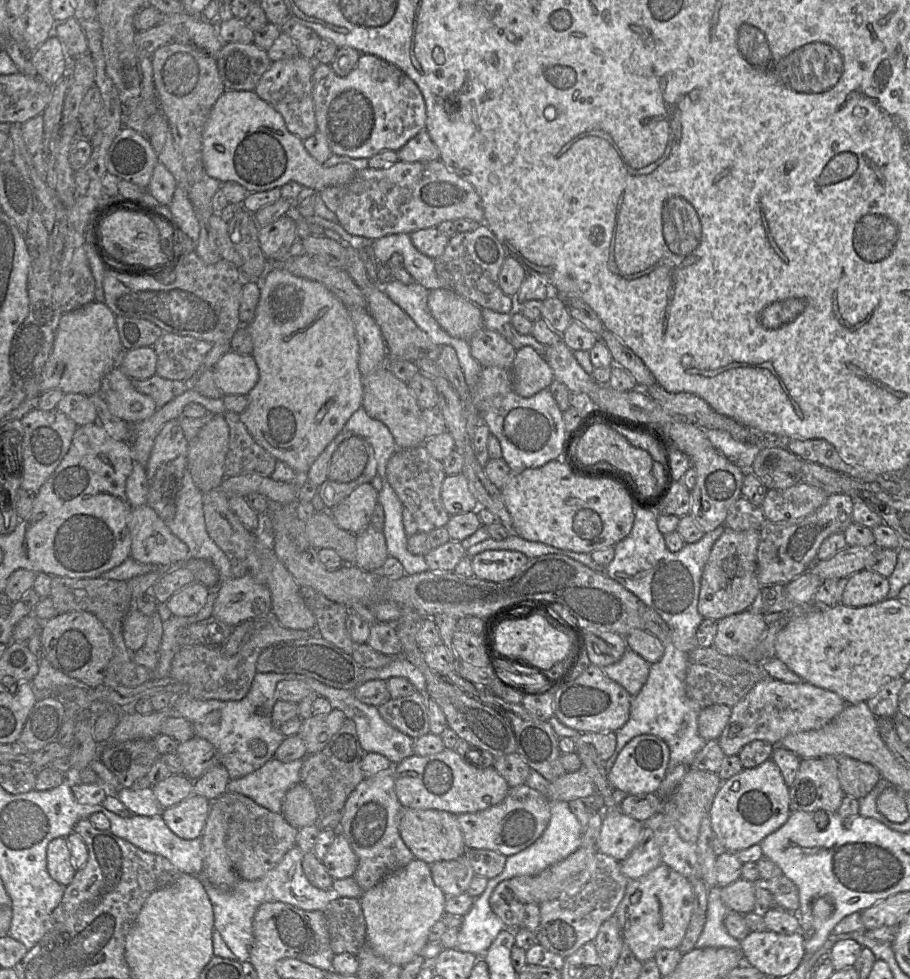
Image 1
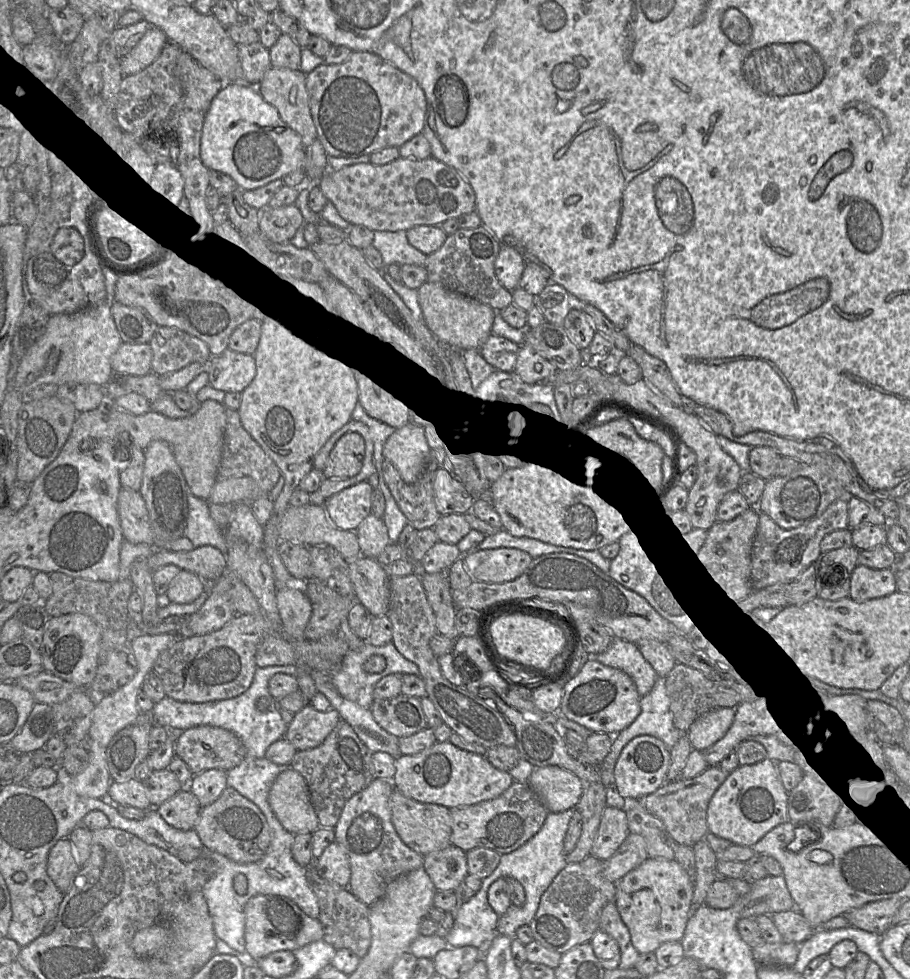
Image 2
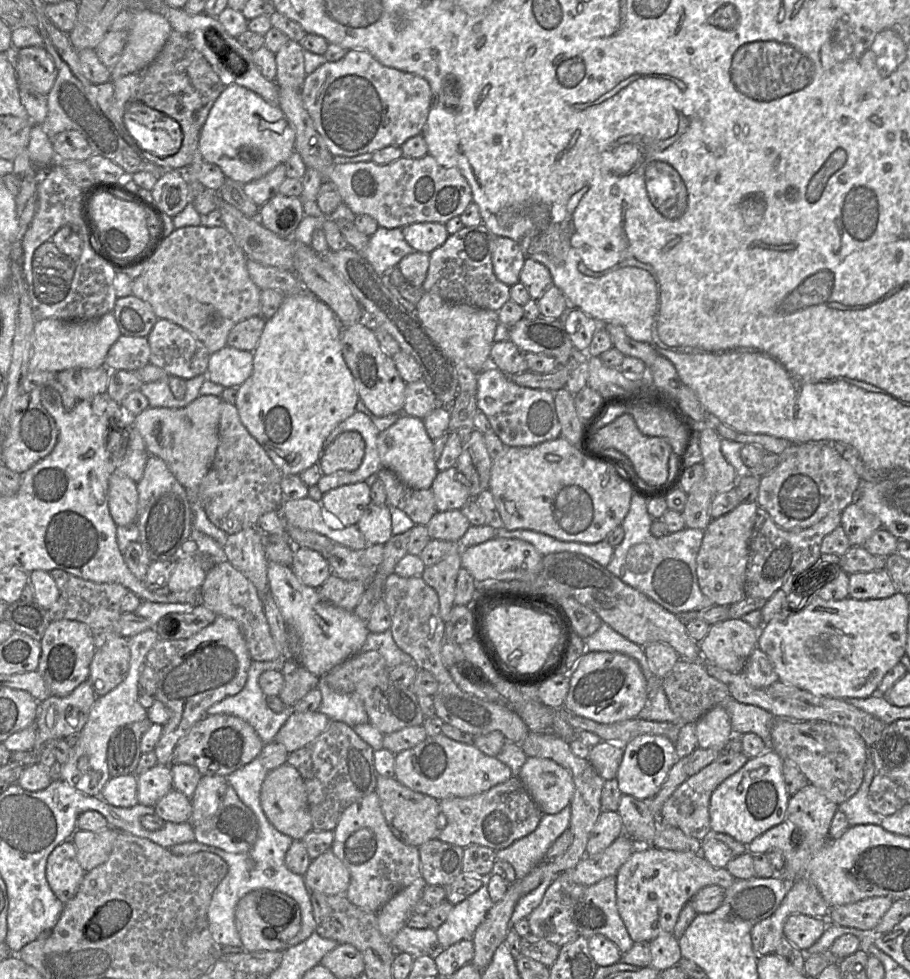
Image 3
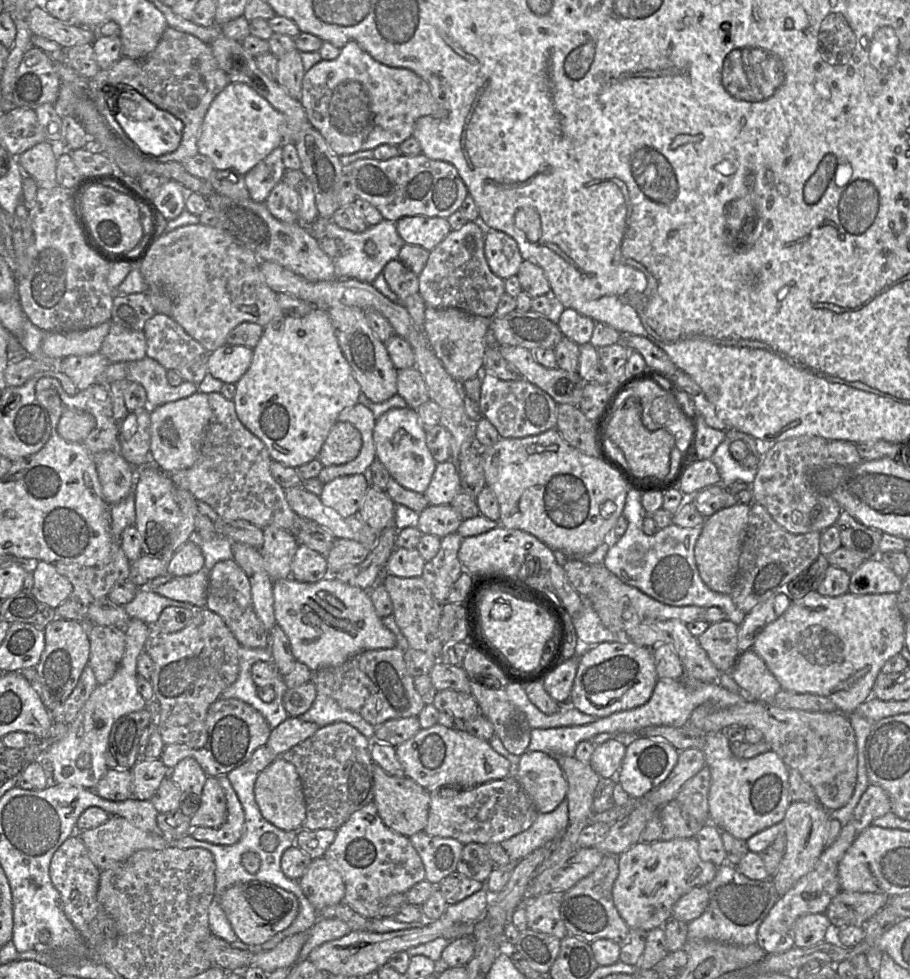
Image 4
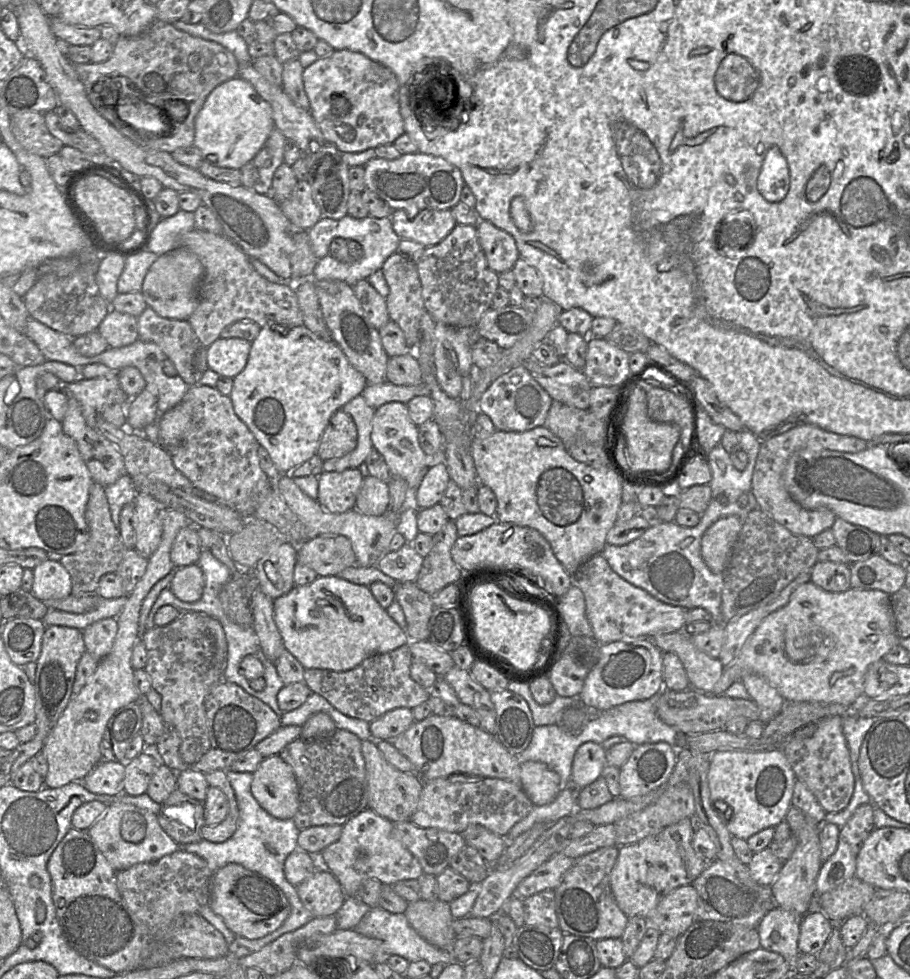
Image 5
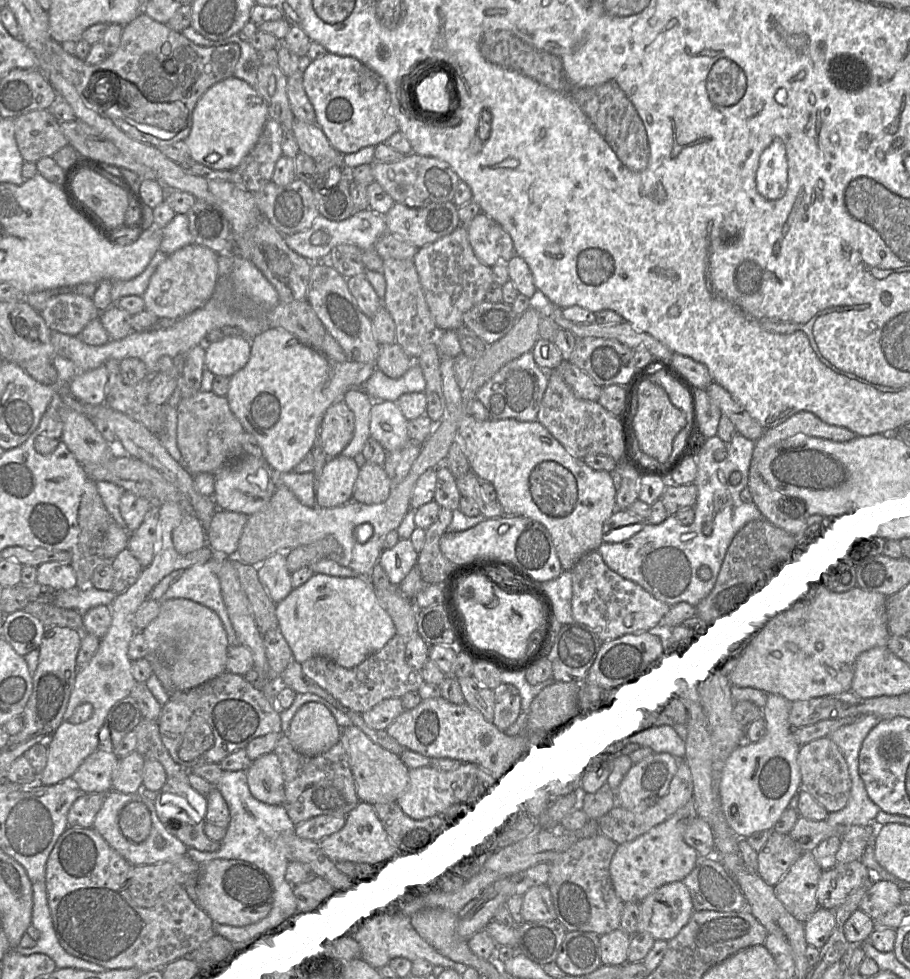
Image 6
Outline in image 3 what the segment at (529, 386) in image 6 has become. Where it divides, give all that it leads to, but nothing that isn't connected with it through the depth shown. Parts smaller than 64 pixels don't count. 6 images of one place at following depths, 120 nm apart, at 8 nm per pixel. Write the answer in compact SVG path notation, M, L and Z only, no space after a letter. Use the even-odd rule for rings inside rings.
M487 365L478 375L476 399L478 409L485 414L494 433L505 446L534 446L556 439L561 435L561 426L555 409L554 392L519 386L495 365Z

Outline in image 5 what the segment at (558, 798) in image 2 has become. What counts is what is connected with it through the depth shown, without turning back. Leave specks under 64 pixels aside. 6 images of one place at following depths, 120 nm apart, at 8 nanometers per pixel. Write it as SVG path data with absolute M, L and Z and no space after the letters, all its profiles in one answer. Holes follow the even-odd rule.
M537 761L521 763L519 784L534 806L551 803L561 791L559 774Z

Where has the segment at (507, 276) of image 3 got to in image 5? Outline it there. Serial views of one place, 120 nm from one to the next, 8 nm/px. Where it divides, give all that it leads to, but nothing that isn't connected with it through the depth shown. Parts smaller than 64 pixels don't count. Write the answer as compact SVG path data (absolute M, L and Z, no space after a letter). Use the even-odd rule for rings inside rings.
M486 220L478 222L477 234L489 268L497 274L511 270L520 257L514 238Z

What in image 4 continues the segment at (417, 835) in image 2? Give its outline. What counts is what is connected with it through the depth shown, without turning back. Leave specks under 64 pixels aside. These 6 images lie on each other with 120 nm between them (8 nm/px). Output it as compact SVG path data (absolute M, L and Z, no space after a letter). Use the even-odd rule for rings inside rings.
M374 762L373 776L375 785L374 803L384 824L394 832L406 837L423 831L428 821L431 793L408 777L388 774Z

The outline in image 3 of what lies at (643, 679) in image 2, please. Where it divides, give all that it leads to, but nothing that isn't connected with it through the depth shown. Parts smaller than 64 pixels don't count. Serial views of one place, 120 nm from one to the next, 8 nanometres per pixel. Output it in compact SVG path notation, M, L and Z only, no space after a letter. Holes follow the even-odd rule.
M602 623L599 629L591 636L585 639L586 651L606 651L606 652L618 652L627 656L630 656L637 660L642 673L648 684L649 697L651 693L662 687L662 679L659 678L650 668L647 657L644 654L642 646L628 640L620 633L611 628L608 624Z

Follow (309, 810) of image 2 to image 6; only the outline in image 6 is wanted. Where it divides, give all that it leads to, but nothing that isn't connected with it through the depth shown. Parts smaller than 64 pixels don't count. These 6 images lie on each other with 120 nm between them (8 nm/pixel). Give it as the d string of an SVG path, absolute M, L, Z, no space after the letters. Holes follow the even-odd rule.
M276 753L260 757L246 772L248 786L254 798L268 805L284 805L284 772Z

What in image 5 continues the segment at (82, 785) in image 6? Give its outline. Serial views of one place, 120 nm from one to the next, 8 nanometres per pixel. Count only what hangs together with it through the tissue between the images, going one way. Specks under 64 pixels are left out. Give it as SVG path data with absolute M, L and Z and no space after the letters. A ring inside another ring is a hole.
M101 760L82 780L92 793L120 795L124 793L125 762Z

